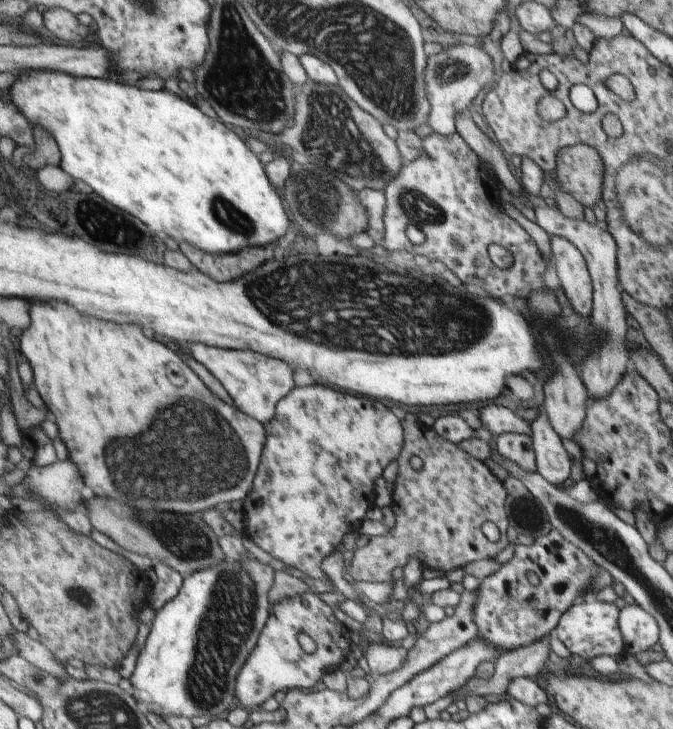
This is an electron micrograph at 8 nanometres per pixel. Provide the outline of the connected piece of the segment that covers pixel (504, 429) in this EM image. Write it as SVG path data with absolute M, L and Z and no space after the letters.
M484 406L480 409L478 417L482 421L483 427L497 438L504 433L520 433L530 436L533 433L530 424L520 415L503 406Z

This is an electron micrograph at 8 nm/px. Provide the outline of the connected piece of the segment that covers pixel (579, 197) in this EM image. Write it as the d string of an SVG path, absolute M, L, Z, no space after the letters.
M574 145L559 151L555 166L555 182L562 192L567 192L579 206L591 209L602 199L603 180L606 178L606 165L595 148L588 145Z

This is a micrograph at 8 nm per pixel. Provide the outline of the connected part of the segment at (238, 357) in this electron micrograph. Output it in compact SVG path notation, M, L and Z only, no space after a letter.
M190 344L188 348L190 354L194 352L194 360L204 364L220 380L235 407L263 425L274 416L276 403L295 387L292 377L294 370L282 360L268 358L252 350L222 350L204 344Z

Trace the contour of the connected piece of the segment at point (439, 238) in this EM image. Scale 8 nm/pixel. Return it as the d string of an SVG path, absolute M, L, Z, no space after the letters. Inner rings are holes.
M457 132L450 136L432 133L421 141L419 157L402 162L399 173L382 190L386 199L382 246L389 252L406 249L431 261L440 260L462 284L480 286L494 299L503 302L527 300L532 291L548 289L544 282L548 262L540 253L540 244L532 239L532 232L508 216L500 179ZM408 225L416 225L424 231L424 244L410 242L406 236ZM456 243L465 248L460 250ZM490 244L499 244L512 253L514 263L510 268L500 269L492 263L487 251Z

